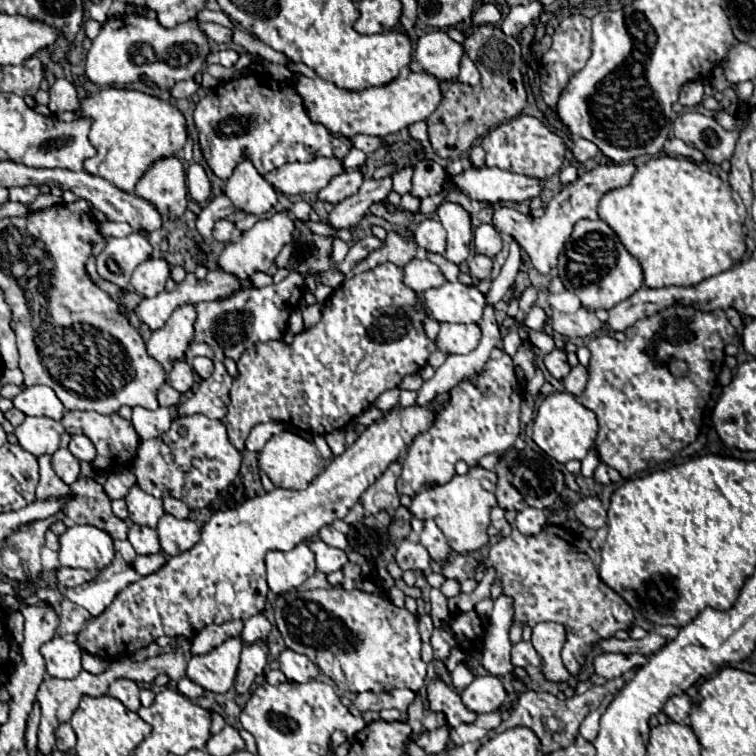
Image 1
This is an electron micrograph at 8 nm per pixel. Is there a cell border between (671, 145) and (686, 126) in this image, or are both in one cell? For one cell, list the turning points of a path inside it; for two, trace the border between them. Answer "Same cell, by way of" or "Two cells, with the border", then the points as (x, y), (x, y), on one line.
Two cells, with the border (671, 136), (679, 138), (688, 146), (693, 146), (694, 148), (697, 148), (702, 154), (704, 154), (704, 156), (706, 156), (707, 160)

